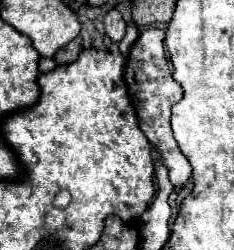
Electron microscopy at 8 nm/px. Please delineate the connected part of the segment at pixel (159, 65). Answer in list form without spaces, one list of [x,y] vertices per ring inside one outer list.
[[[148,28],[140,34],[140,38],[136,40],[136,44],[128,54],[124,80],[128,84],[132,102],[136,106],[142,132],[146,134],[150,144],[160,150],[170,172],[170,182],[176,188],[182,188],[192,174],[192,166],[186,160],[186,156],[180,152],[170,126],[170,108],[182,98],[182,86],[178,86],[178,82],[172,78],[172,70],[168,68],[168,60],[164,54],[164,36],[166,34],[160,28]]]

